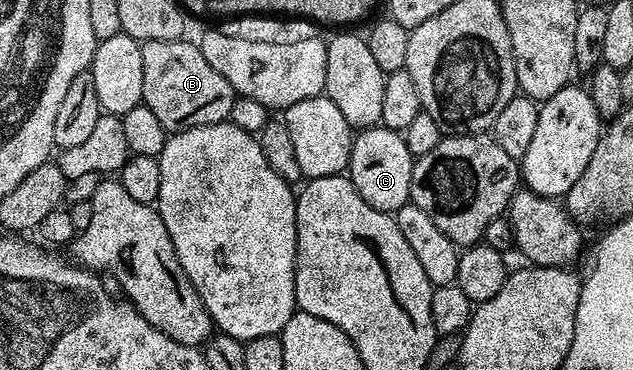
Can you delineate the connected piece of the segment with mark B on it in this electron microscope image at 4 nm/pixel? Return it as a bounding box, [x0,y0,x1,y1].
[142,39,236,134]

